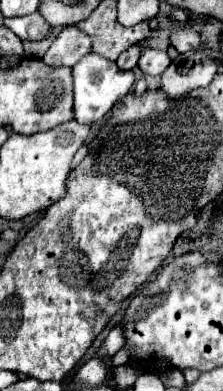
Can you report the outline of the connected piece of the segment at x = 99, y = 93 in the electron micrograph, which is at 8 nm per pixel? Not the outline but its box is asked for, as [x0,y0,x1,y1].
[72,53,134,123]

